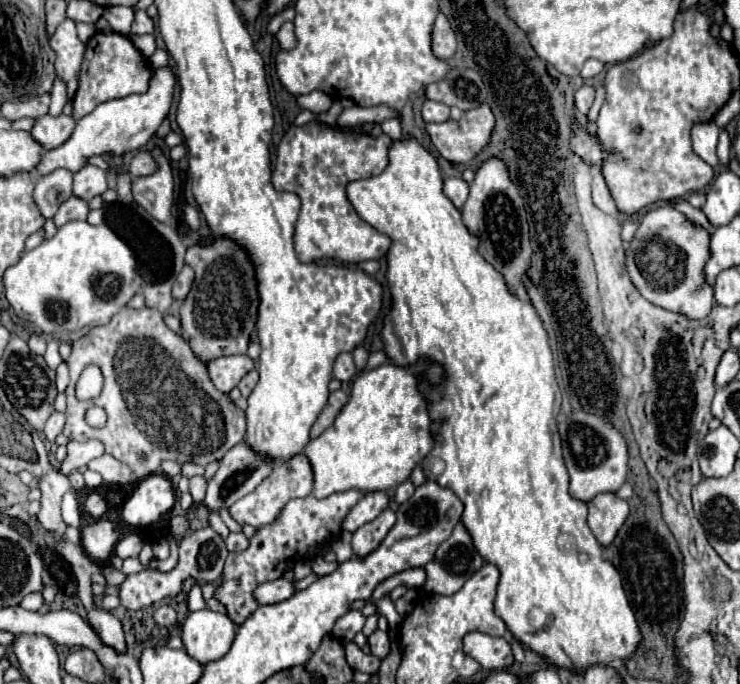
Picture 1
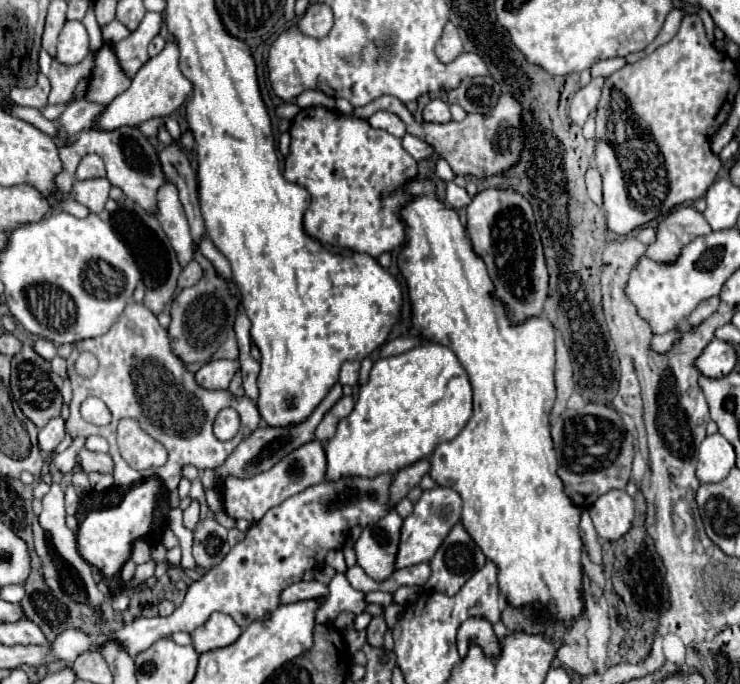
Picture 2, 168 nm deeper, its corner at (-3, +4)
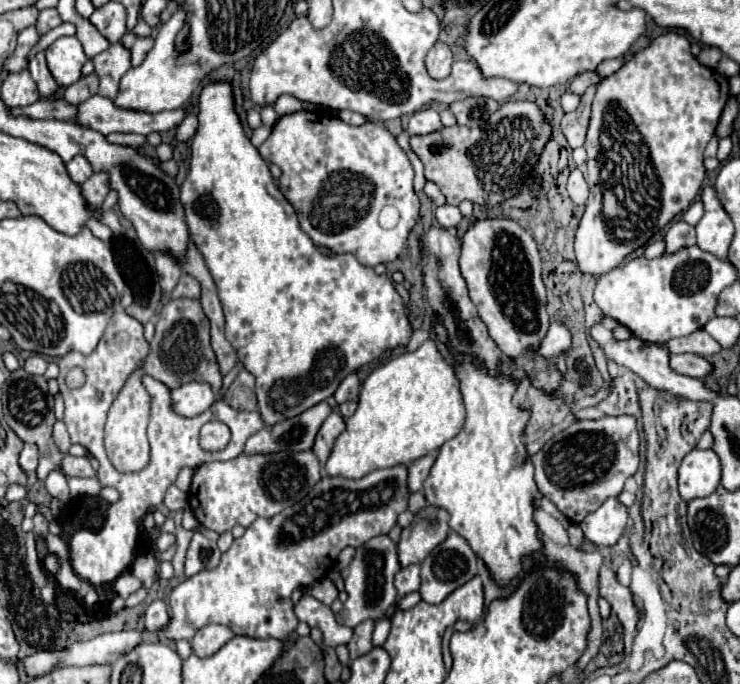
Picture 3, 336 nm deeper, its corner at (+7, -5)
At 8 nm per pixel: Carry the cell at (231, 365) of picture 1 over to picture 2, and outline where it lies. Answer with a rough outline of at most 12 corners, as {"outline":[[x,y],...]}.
{"outline":[[214,360],[194,378],[206,390],[226,390],[238,360]]}

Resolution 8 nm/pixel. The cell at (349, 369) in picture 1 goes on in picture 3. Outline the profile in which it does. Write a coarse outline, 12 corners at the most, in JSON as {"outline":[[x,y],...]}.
{"outline":[[356,373],[344,377],[334,399],[344,403],[358,395]]}

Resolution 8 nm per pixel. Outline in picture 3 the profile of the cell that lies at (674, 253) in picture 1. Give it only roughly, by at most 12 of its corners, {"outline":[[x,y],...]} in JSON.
{"outline":[[674,221],[664,235],[666,251],[680,251],[696,243],[696,231]]}

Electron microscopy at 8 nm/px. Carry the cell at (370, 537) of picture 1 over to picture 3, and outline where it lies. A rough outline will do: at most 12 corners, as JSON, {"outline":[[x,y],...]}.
{"outline":[[378,535],[344,573],[338,621],[384,617],[398,599],[396,545]]}

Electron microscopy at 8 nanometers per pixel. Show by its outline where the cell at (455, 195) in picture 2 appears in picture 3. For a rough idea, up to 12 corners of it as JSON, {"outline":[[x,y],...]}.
{"outline":[[446,203],[436,209],[442,227],[456,227],[462,221],[458,207]]}

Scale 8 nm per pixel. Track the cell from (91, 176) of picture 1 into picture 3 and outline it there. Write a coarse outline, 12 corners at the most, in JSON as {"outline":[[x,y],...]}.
{"outline":[[82,155],[66,165],[70,179],[78,185],[92,175],[88,159]]}

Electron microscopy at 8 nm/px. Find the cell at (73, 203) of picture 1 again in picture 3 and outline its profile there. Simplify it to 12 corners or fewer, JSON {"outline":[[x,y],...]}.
{"outline":[[94,173],[82,185],[90,209],[100,209],[108,195],[108,175]]}

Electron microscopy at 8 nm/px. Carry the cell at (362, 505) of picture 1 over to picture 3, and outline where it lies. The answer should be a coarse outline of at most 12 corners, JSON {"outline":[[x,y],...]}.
{"outline":[[424,455],[408,467],[408,491],[422,489],[434,455]]}

